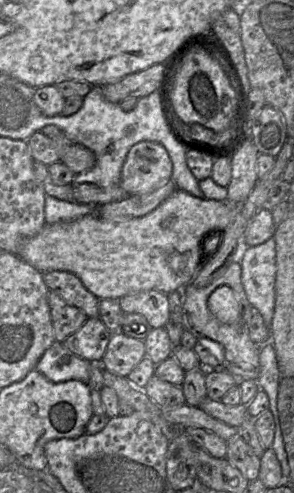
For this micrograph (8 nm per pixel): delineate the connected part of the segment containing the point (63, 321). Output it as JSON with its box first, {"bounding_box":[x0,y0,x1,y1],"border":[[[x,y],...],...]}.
{"bounding_box":[48,291,88,341],"border":[[[49,291],[48,304],[55,341],[64,341],[79,330],[88,319],[82,310],[69,305],[53,291]]]}

